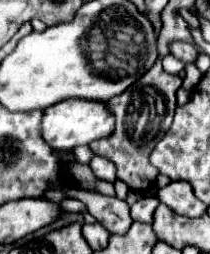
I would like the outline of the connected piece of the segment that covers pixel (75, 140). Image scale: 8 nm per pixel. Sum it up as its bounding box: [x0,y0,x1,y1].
[41,98,113,150]

